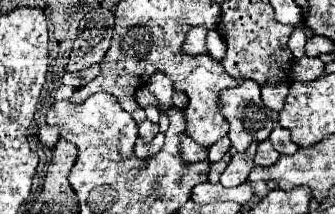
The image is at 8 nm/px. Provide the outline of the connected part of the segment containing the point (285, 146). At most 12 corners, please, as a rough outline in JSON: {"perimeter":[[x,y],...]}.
{"perimeter":[[283,126],[269,134],[279,154],[293,154],[295,146]]}

